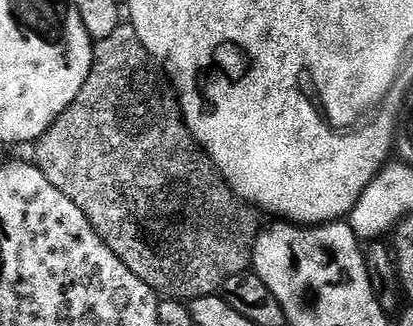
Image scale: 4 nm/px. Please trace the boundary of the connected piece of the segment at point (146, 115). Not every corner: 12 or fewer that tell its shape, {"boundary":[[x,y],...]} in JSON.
{"boundary":[[131,26],[37,168],[174,301],[263,227]]}

